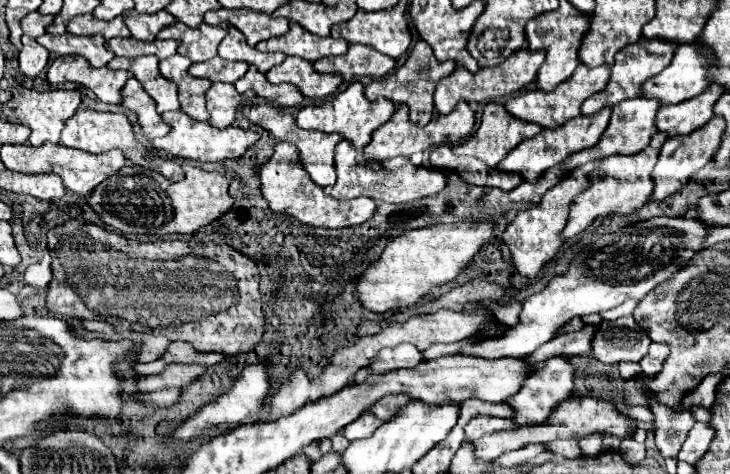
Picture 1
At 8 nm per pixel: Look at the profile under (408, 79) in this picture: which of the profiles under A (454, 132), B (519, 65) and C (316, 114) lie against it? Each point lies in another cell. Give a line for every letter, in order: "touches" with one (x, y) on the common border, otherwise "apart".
A: touches (409, 115)
B: touches (435, 88)
C: touches (378, 98)

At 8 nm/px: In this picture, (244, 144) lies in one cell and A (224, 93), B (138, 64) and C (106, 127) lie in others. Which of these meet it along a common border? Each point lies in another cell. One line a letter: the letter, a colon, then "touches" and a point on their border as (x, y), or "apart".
A: touches (220, 127)
B: touches (170, 110)
C: apart

